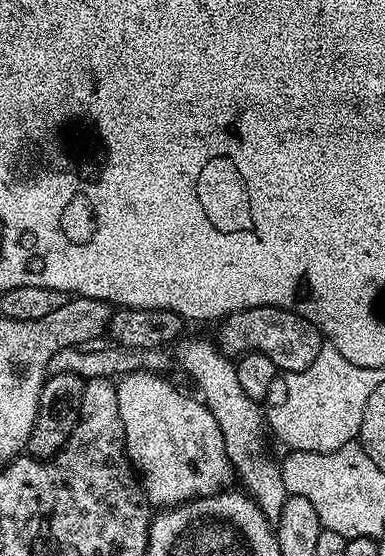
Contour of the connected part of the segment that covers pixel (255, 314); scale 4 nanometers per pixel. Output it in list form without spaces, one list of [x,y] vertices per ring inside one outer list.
[[[271,305],[231,313],[217,329],[216,345],[223,353],[227,355],[263,353],[272,359],[276,369],[283,374],[299,373],[304,371],[304,367],[312,367],[312,359],[320,355],[324,344],[321,331],[308,319],[296,315],[291,309],[277,309]]]

